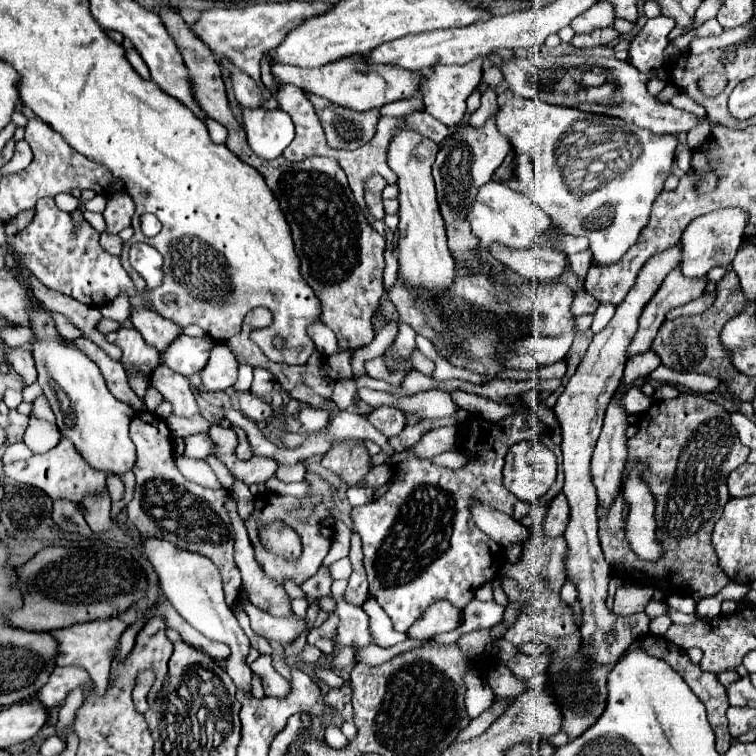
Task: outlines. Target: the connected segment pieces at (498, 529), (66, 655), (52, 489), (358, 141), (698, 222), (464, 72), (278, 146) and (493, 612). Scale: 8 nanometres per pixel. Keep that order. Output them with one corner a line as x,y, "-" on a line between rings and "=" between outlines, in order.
473,504
471,506
473,520
477,526
497,544
509,548
513,544
523,544
529,538
529,530
521,526
517,520
513,520
507,514
501,514
493,508
487,508
483,504
=
109,618
109,620
93,620
89,624
79,624
79,626
51,632
59,642
57,666
81,666
89,672
89,676
95,682
95,688
89,694
85,694
85,700
93,694
101,696
105,692
103,686
107,686
107,682
109,682
113,652
115,652
115,646
119,644
119,636
125,632
125,628
127,628
127,624
121,622
119,618
=
61,436
59,444
55,448
51,448
49,452
33,454
29,460
7,464
7,466
3,466
3,472
5,472
5,476
9,476
21,484
31,484
31,486
45,490
53,500
65,498
71,502
79,502
85,494
93,494
93,492
99,492
105,488
105,474
87,466
85,458
81,458
75,444
69,442
69,438
65,438
65,436
=
307,94
307,100
313,104
331,148
355,150
373,138
377,120
381,116
377,108
369,112
355,112
313,94
=
719,208
719,210
707,212
707,214
695,218
693,222
689,222
689,226
685,228
685,232
681,236
681,242
683,242
681,270
683,270
683,274
697,278
697,276
707,274
715,266
727,268
737,254
737,248
743,240
747,222
749,222
749,214
741,208
=
475,58
463,66
451,64
451,66
443,66
437,64
429,70
429,74
423,74
423,82
419,86
419,92
423,94
423,104
425,104
425,112
429,112
433,118
437,118
439,122
443,122
445,126
457,126
463,122
465,116
465,100
469,98
469,94
479,86
481,82
481,68
483,68
483,60
485,58
=
243,108
243,128
247,134
249,148
263,160
279,158
281,152
291,144
295,132
289,114
283,110
251,110
=
471,600
469,606
463,608
463,623
461,626
451,632
446,632
434,637
437,642
445,644
455,643
458,637
463,634
478,629
490,629
491,626
500,623
503,620
505,607
495,604
493,600
481,602
481,600

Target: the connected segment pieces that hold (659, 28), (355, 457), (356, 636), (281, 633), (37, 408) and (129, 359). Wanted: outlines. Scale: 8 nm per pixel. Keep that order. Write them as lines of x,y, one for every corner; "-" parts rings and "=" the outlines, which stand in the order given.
667,16
647,20
645,28
629,42
629,64
647,76
653,74
655,68
663,66
663,50
669,42
667,36
673,28
673,20
=
361,444
335,446
323,456
321,464
337,474
347,486
359,484
363,476
371,470
371,458
367,454
367,448
=
340,579
333,582
331,590
337,602
337,614
339,614
339,636
337,636
337,648
339,646
371,646
373,634
369,630
369,616
361,606
351,606
342,598
342,591
347,588
347,580
=
242,602
244,611
250,619
250,625
255,634
265,638
267,642
275,640
281,646
289,646
307,630
307,616
297,618
297,614
277,618
271,614
255,608
251,602
=
37,396
33,400
33,410
29,414
31,418
39,418
39,420
47,420
51,424
55,424
55,418
53,418
53,412
49,410
49,402
45,402
45,396
=
119,328
113,334
107,334
123,350
123,362
139,366
143,372
153,372
159,366
159,352
141,338
141,332
135,328

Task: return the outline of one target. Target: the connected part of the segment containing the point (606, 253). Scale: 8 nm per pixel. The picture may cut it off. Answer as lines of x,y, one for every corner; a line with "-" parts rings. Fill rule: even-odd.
509,98
503,108
499,108
497,128
513,146
515,176
527,186
527,196
551,216
557,232
587,236
595,262
603,266
619,262
649,224
651,204
661,194
663,182
671,174
675,148
679,144
673,134
655,134
637,126
631,126
631,132
621,130
621,118
525,98
-
603,124
617,124
617,130
605,132

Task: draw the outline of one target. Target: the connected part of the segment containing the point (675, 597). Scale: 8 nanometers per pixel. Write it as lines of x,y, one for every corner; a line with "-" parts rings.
673,592
669,598
667,598
667,604
677,610
677,612
685,612
685,614
691,614
695,610
695,600
691,596
685,596
685,594
677,594

